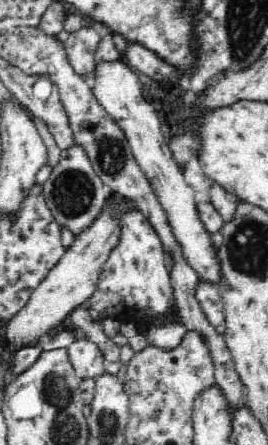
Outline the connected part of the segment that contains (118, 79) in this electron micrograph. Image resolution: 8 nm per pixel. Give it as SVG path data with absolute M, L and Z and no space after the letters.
M101 59L94 64L95 78L91 82L92 91L101 107L113 117L123 129L139 167L145 171L147 179L152 184L155 196L161 201L165 213L169 215L173 233L183 247L183 253L189 265L197 271L199 278L209 279L218 284L220 268L216 251L210 246L210 234L199 220L194 190L185 183L183 170L180 170L172 160L168 145L161 133L159 116L155 108L143 97L146 86L144 77L129 66L124 59L107 61Z

